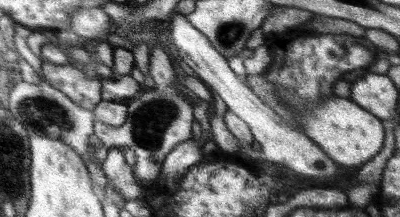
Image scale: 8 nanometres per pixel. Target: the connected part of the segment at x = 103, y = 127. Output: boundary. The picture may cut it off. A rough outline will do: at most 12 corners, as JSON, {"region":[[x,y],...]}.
{"region":[[150,52],[155,85],[126,102],[123,125],[94,122],[105,146],[132,152],[139,184],[192,138],[194,103],[173,86],[171,55]]}

